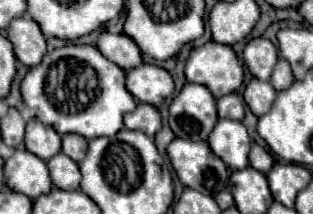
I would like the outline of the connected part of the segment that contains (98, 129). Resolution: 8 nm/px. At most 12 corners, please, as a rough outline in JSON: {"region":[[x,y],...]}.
{"region":[[89,44],[45,54],[23,78],[59,134],[115,136],[137,106],[125,72]]}

